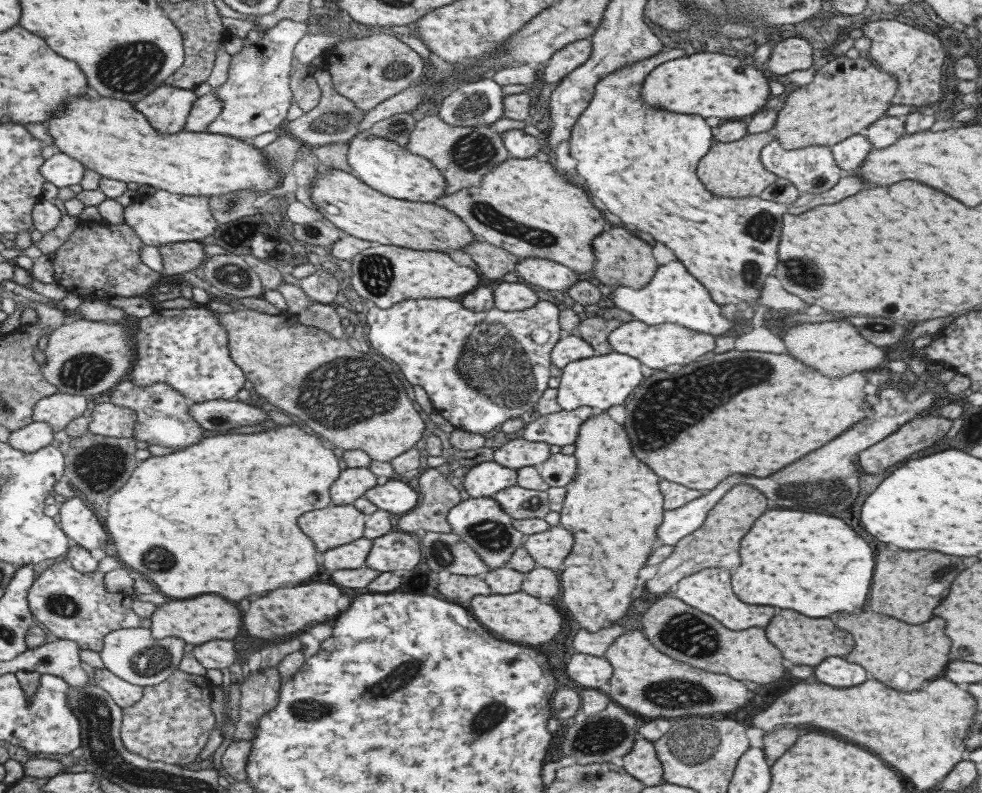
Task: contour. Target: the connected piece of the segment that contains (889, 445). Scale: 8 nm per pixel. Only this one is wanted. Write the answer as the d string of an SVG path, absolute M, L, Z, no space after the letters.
M922 414L902 424L894 433L881 439L879 442L872 444L858 452L858 458L856 459L858 468L865 470L865 472L881 472L889 466L893 466L895 462L899 460L907 460L909 456L913 456L915 450L923 450L931 444L935 444L939 438L943 438L943 434L949 430L951 426L951 419L947 417L941 417L941 415L930 416Z

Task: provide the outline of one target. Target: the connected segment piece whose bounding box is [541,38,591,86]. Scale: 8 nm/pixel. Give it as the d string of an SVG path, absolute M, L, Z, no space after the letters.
M577 39L566 44L551 55L547 66L543 68L541 80L550 83L551 86L559 83L561 78L566 77L571 70L581 66L591 52L590 39Z

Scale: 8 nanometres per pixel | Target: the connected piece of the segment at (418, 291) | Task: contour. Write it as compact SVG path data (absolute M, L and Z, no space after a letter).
M402 246L367 247L350 258L350 272L344 284L363 298L368 305L386 309L395 303L416 298L458 299L479 284L476 271L460 266L445 253L434 250L413 250Z

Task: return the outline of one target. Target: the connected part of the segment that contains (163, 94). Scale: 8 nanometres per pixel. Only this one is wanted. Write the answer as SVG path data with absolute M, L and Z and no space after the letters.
M159 85L133 104L133 107L157 132L175 134L183 131L185 118L195 99L193 90Z

